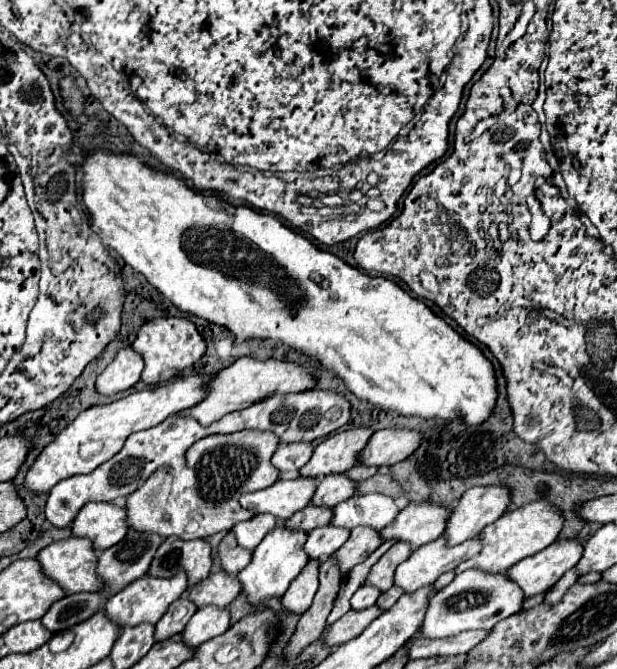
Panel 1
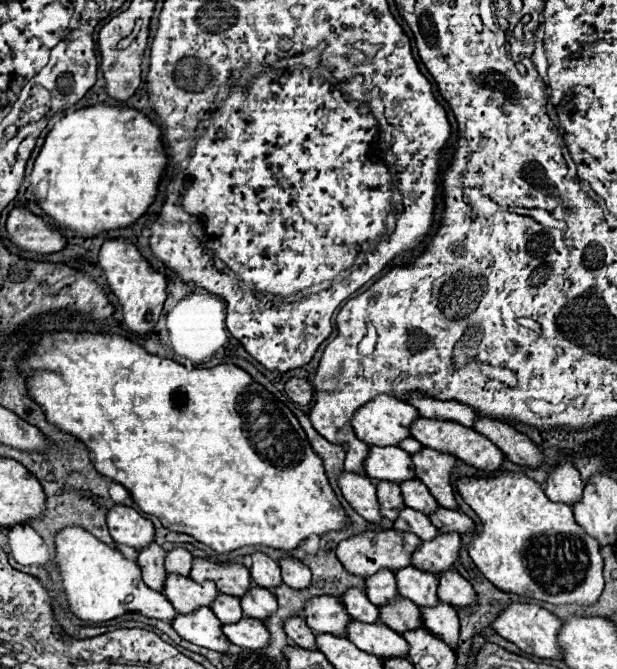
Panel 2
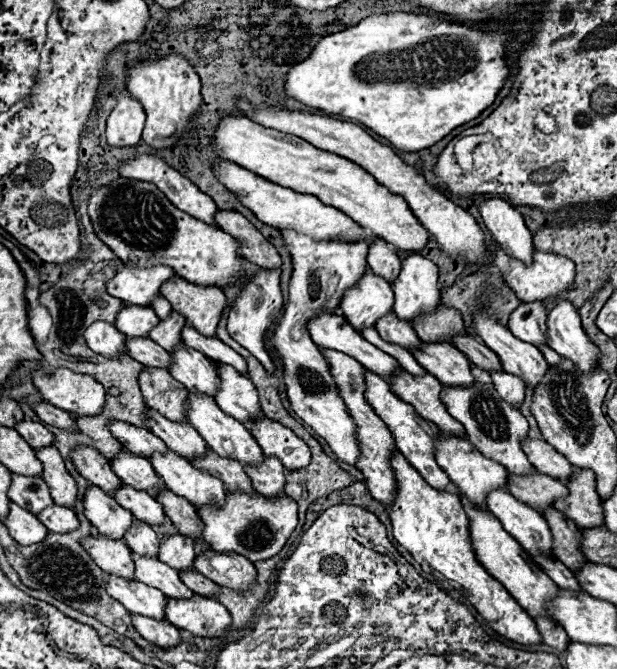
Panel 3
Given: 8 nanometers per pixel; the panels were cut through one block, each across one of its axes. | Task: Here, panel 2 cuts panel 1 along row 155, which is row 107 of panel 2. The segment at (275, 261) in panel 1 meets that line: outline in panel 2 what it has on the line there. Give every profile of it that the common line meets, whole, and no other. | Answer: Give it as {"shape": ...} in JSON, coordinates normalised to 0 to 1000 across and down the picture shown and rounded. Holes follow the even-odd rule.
{"shape":[[[156,155],[107,170],[88,185],[49,257],[49,278],[62,296],[62,308],[81,326],[81,335],[149,356],[165,347],[207,341],[240,314],[256,287],[269,242],[272,236],[259,212],[259,191],[233,170],[207,158]]]}

